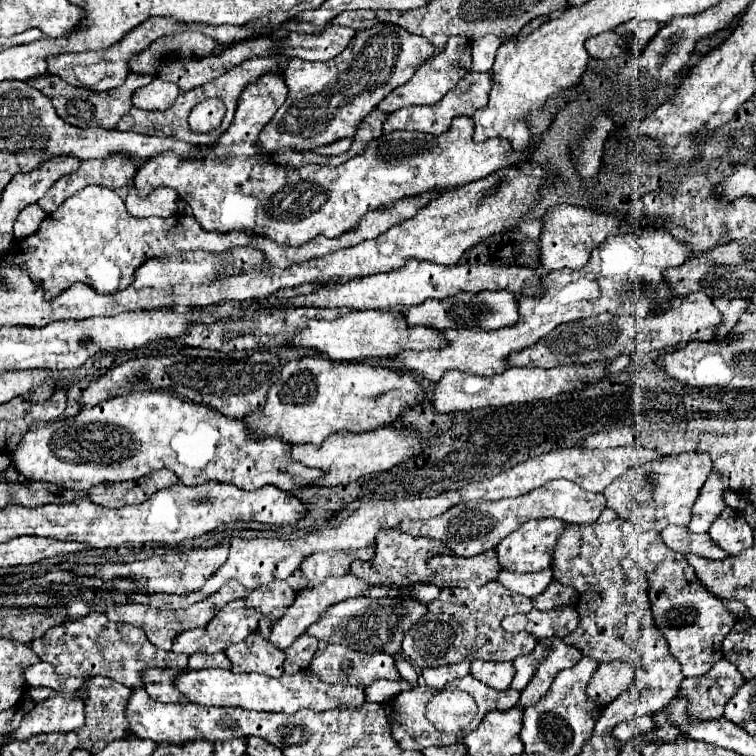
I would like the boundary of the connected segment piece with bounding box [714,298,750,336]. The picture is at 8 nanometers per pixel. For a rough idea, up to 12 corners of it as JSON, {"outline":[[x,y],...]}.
{"outline":[[716,298],[722,312],[720,336],[730,332],[750,300]]}

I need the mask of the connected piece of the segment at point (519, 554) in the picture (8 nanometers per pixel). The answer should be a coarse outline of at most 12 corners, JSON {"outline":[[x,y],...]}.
{"outline":[[530,520],[498,546],[510,572],[552,568],[562,520]]}

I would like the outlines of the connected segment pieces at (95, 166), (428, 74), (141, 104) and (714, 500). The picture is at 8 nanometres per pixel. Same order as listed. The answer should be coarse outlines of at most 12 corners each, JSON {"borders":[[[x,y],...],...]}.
{"borders":[[[130,156],[81,161],[42,200],[54,212],[70,194],[96,184],[110,190],[130,186],[136,164]],[[450,36],[442,54],[422,64],[412,80],[378,106],[440,102],[470,72],[470,42]],[[158,76],[132,96],[142,110],[166,110],[178,88]],[[712,470],[694,502],[690,532],[708,532],[730,486]]]}

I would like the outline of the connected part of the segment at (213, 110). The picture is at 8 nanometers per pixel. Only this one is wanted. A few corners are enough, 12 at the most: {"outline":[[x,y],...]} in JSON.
{"outline":[[204,100],[190,112],[192,132],[210,132],[226,108],[222,100]]}

